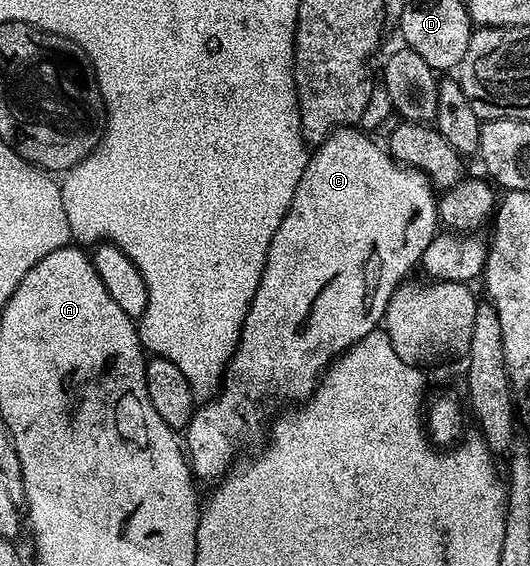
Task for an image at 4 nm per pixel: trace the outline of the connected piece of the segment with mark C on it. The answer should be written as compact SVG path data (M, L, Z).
M354 126L340 127L338 131L332 131L322 143L318 144L310 152L305 173L301 173L301 181L297 181L297 193L293 193L293 205L289 205L289 213L281 221L277 233L273 233L273 241L269 245L269 253L265 261L265 269L261 281L257 285L257 293L247 310L247 316L241 329L239 344L235 350L235 356L231 358L229 370L225 375L225 382L221 390L210 401L196 406L195 416L189 421L185 432L185 454L190 462L191 470L196 480L211 479L218 481L232 470L236 462L239 450L243 443L251 443L258 437L265 427L259 424L259 411L253 404L247 403L247 399L267 399L272 395L275 399L299 399L295 401L306 401L310 399L319 381L323 377L324 371L339 358L343 352L347 351L357 341L361 341L369 332L376 330L384 322L386 307L394 291L400 287L408 277L411 270L420 266L425 249L429 241L437 234L440 226L439 205L437 202L437 191L430 179L422 175L417 169L404 167L391 156L386 146L374 143L367 135L355 131Z

